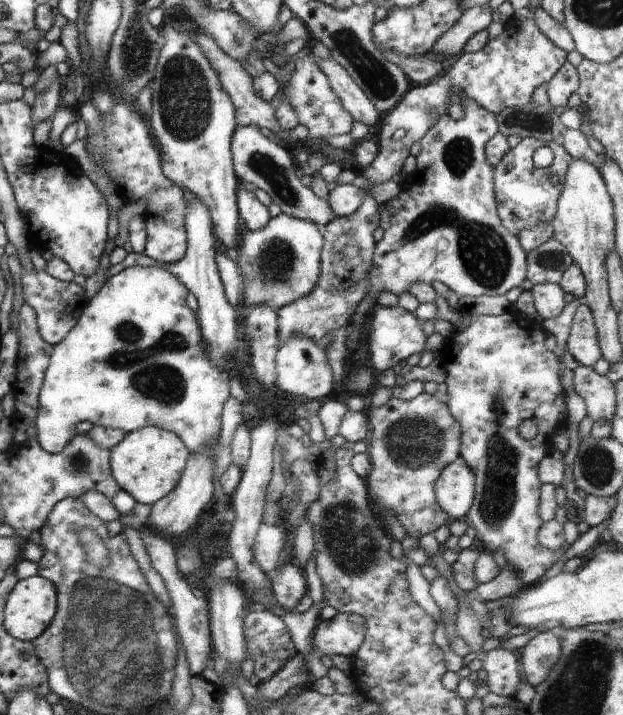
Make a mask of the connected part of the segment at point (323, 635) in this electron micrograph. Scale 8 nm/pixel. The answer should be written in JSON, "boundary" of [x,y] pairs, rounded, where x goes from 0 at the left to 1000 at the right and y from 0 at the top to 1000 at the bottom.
{"boundary":[[[541,857],[535,864],[515,864],[504,880],[502,912],[510,917],[546,915],[567,920],[583,899],[587,870],[568,857]]]}

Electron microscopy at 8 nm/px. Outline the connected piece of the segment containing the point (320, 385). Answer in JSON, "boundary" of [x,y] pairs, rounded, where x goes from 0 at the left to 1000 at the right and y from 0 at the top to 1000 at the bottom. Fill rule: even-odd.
{"boundary":[[[469,470],[456,484],[448,485],[441,498],[443,537],[446,548],[470,552],[483,562],[523,557],[536,551],[536,529],[526,509],[523,490],[514,487],[509,478],[501,478],[488,470]]]}

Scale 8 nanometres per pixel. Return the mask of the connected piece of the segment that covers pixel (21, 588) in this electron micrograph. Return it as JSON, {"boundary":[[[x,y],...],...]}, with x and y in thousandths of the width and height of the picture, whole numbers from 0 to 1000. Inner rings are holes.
{"boundary":[[[51,806],[29,813],[16,827],[5,853],[6,878],[16,890],[34,897],[53,898],[79,876],[91,855],[91,825],[80,811],[67,806]]]}

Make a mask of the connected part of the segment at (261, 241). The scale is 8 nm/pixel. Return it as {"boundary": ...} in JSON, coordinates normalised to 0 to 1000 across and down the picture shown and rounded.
{"boundary":[[[451,298],[437,303],[424,319],[388,319],[382,354],[385,380],[392,386],[392,406],[385,431],[430,428],[440,436],[494,414],[510,394],[520,333],[514,319],[498,308],[485,308]]]}

